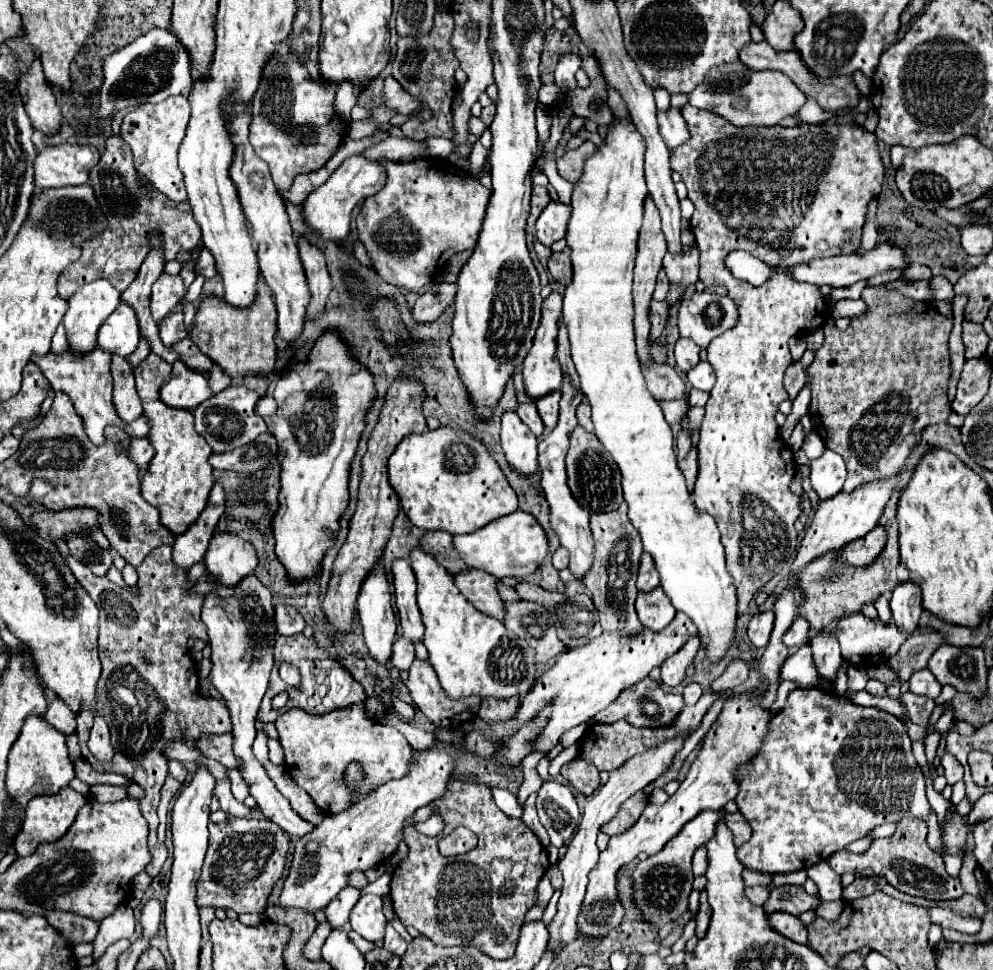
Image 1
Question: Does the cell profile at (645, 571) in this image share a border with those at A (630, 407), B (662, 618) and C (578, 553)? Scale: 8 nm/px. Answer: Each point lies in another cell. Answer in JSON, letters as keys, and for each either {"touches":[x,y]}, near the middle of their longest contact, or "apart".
{"A":{"touches":[654,565]},"B":{"touches":[649,590]},"C":"apart"}

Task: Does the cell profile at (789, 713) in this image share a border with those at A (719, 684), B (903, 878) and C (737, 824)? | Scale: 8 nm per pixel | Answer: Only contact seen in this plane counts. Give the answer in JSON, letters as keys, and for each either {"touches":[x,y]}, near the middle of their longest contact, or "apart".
{"A":"apart","B":{"touches":[926,835]},"C":{"touches":[750,828]}}

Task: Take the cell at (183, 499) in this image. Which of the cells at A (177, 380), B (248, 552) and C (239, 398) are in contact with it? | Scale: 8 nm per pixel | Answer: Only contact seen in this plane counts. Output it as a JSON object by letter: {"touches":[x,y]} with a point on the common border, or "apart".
{"A":{"touches":[164,402]},"B":"apart","C":{"touches":[198,432]}}

